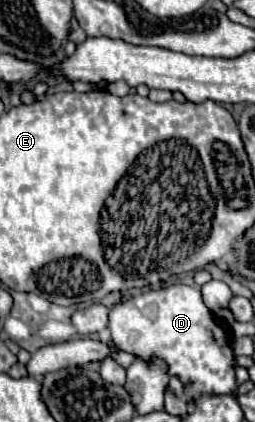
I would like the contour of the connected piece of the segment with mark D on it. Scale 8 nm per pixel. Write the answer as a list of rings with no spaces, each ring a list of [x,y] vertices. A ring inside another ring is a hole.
[[[170,286],[150,290],[126,302],[112,306],[110,332],[118,350],[132,352],[140,358],[162,358],[168,364],[170,376],[180,376],[184,392],[190,398],[202,394],[234,394],[234,356],[228,348],[228,332],[218,324],[202,302],[200,288],[196,286]]]

